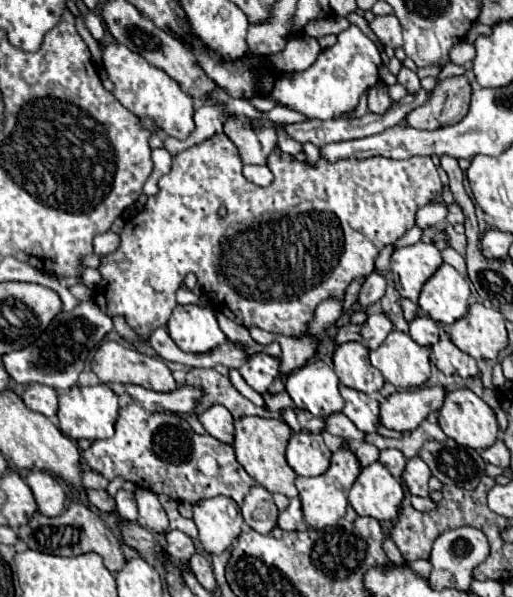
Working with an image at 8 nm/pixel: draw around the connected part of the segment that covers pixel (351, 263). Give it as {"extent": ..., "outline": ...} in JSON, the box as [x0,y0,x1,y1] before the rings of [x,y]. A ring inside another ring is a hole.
{"extent":[93,133,443,337],"outline":[[[215,133],[211,139],[173,157],[171,171],[159,179],[159,193],[149,197],[145,207],[125,223],[119,235],[119,249],[107,255],[99,265],[103,279],[95,289],[93,299],[109,317],[123,315],[139,335],[147,337],[149,331],[167,323],[173,311],[177,289],[187,273],[195,273],[199,285],[213,301],[213,307],[231,321],[247,329],[259,327],[263,331],[289,337],[307,333],[317,305],[327,299],[343,299],[345,289],[353,279],[367,277],[373,271],[377,253],[411,229],[415,225],[417,209],[427,205],[435,193],[441,193],[443,187],[431,157],[411,157],[405,161],[369,157],[341,159],[335,163],[321,157],[315,165],[309,165],[275,147],[269,155],[269,169],[275,175],[269,187],[249,183],[241,169],[243,161],[237,153],[237,147],[225,133]],[[221,205],[227,209],[225,215],[219,215]],[[349,219],[359,219],[359,225],[351,225]],[[237,225],[261,225],[261,267],[259,273],[249,271],[247,275],[255,277],[255,281],[261,281],[255,283],[255,287],[261,285],[261,289],[247,291],[245,287],[243,295],[237,291]],[[273,257],[277,257],[275,277],[269,275],[269,263],[273,263]]]}

